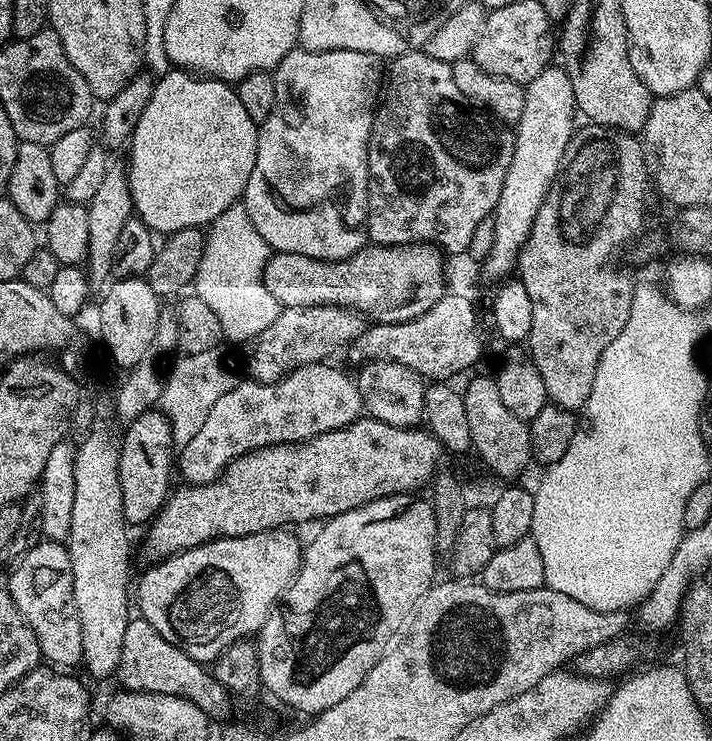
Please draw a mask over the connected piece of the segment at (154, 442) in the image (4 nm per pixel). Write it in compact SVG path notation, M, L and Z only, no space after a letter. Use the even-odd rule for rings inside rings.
M160 410L143 412L131 421L120 444L120 485L122 486L122 510L129 525L147 525L164 507L170 495L168 483L174 476L174 447L171 422Z

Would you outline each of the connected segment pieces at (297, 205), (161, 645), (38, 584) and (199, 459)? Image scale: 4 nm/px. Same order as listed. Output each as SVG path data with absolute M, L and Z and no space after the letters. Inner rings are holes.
M297 46L286 54L286 58L282 58L282 62L274 70L274 75L276 78L274 110L270 110L270 118L266 118L266 122L259 125L258 154L254 162L254 174L250 174L250 182L246 182L242 206L246 210L250 222L254 222L254 230L258 230L258 234L262 234L262 238L272 252L304 254L306 258L318 258L319 260L345 260L360 248L365 247L368 240L368 143L378 101L382 95L381 57L358 50L311 52L309 48Z
M143 618L129 619L122 641L120 667L114 676L120 679L119 687L129 692L174 694L194 702L194 706L213 721L224 722L231 717L228 715L232 712L233 697L212 677L211 671L206 670L201 661L178 650L178 646L166 642L166 638L162 638L162 634L158 634L158 630Z
M41 539L36 545L22 557L19 557L16 569L12 577L6 581L8 593L14 598L18 610L26 618L30 630L34 630L34 638L40 647L41 657L49 665L60 670L72 670L72 667L83 661L82 654L82 626L78 622L78 610L74 606L74 578L70 570L70 554L63 543Z
M328 362L307 364L288 376L275 380L272 384L261 384L260 381L251 378L241 379L235 388L223 394L222 398L219 398L218 402L211 407L202 430L186 447L179 449L179 475L181 472L188 484L209 484L220 477L220 473L227 468L230 461L237 460L247 452L253 452L271 444L299 444L302 440L309 440L318 434L344 428L361 419L364 403L355 379L351 375L348 377L342 369L331 368L330 365L331 363Z

